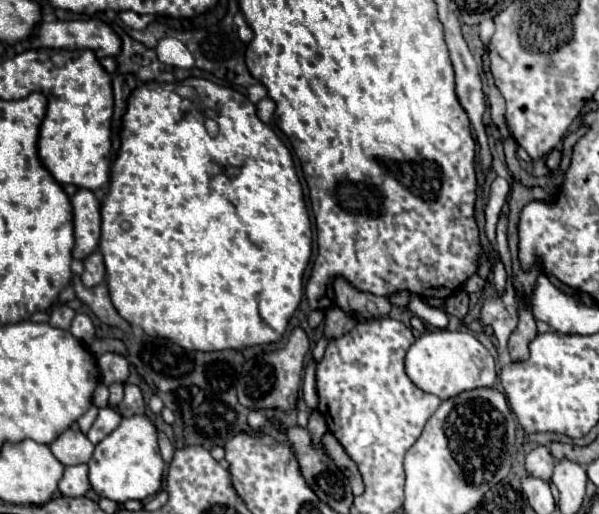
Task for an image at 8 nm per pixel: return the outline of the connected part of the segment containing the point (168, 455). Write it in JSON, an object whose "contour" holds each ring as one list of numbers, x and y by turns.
{"contour":[[159,432,157,438,159,438,159,450,161,450,161,456,163,456,165,462,169,462,169,460,173,458,173,444,171,444,169,438,165,436,165,432]]}

